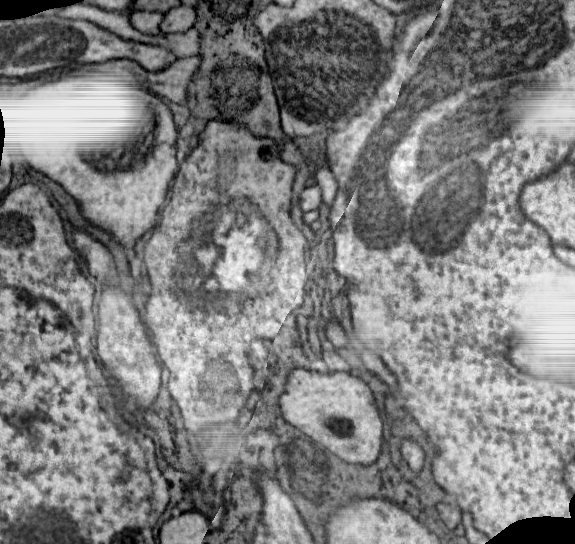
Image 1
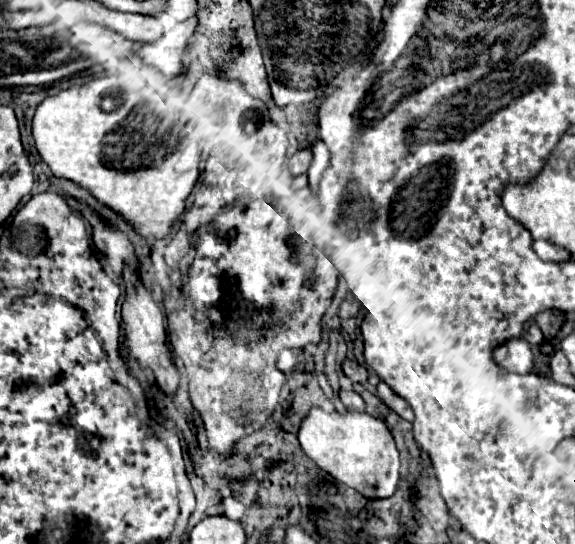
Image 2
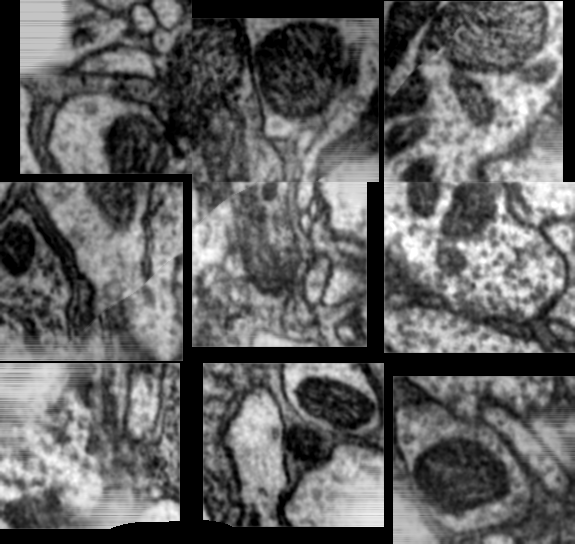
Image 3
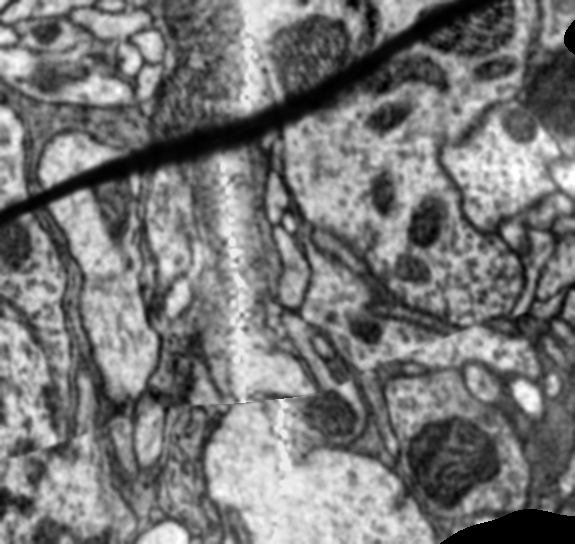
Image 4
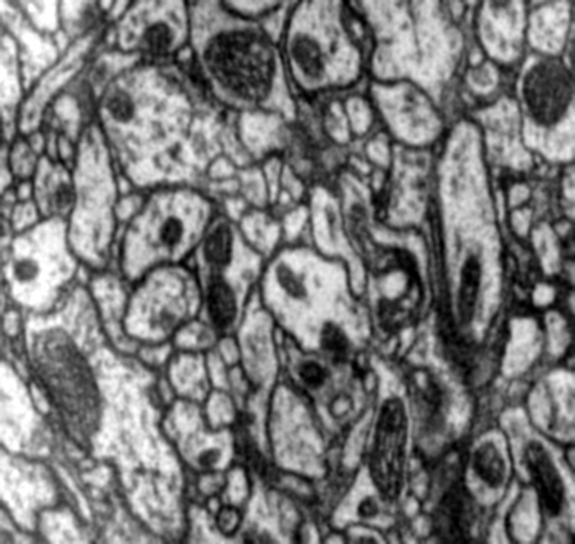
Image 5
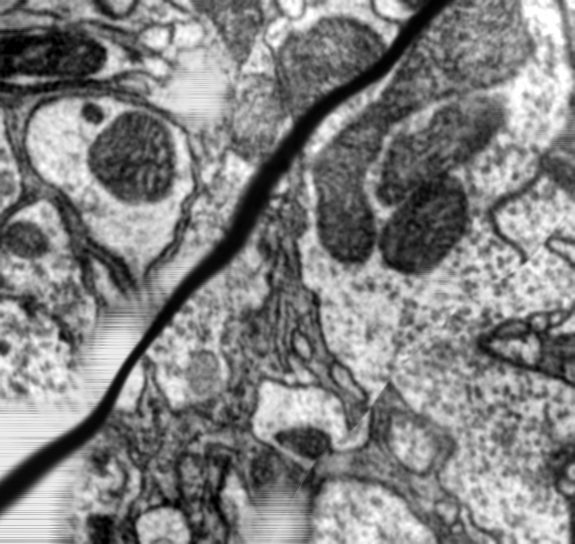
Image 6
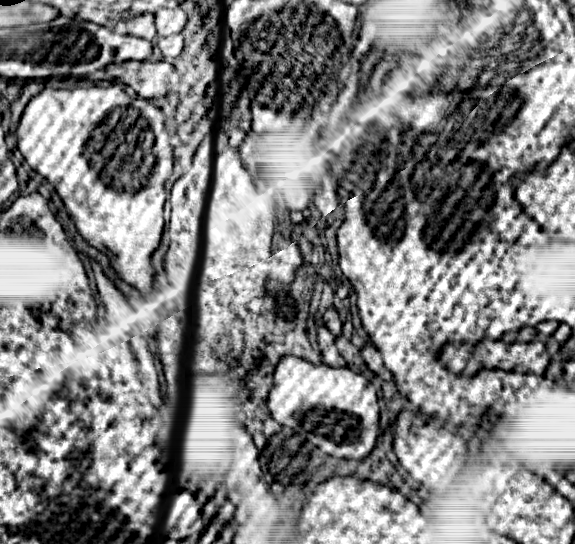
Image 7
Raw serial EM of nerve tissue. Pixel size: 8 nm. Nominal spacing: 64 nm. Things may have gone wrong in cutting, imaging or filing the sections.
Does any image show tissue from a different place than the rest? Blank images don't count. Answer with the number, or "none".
5

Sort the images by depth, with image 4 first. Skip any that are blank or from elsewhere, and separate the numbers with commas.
4, 3, 7, 6, 1, 2

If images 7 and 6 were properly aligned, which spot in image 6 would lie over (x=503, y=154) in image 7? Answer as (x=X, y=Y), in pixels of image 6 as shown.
(x=474, y=175)

